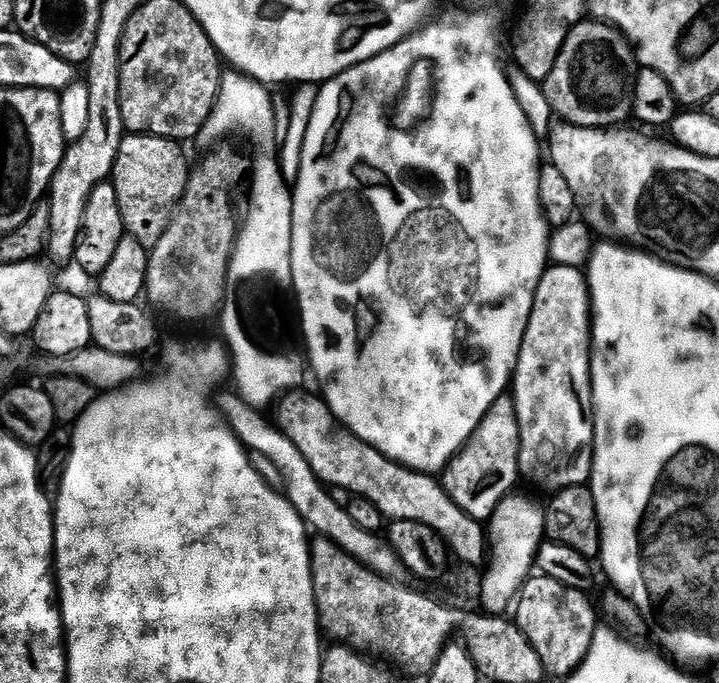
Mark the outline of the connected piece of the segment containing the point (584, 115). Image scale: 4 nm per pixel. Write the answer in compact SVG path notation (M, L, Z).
M581 22L577 24L576 27L569 32L566 39L564 39L564 45L561 46L560 53L556 56L554 66L546 74L546 79L543 81L542 87L546 94L546 98L548 99L548 105L552 108L553 113L563 121L563 123L573 124L575 128L611 128L613 126L623 125L625 121L627 121L624 119L629 119L629 117L633 115L634 69L632 70L632 64L634 68L633 49L629 47L624 37L621 36L615 28L599 22Z

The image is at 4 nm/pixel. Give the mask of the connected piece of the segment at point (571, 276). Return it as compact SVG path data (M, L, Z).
M552 266L538 282L526 334L518 354L516 370L510 385L510 399L516 406L516 422L520 431L519 475L528 484L547 494L579 488L589 483L592 474L592 425L586 408L580 405L576 379L590 363L590 297L585 273L579 268Z

